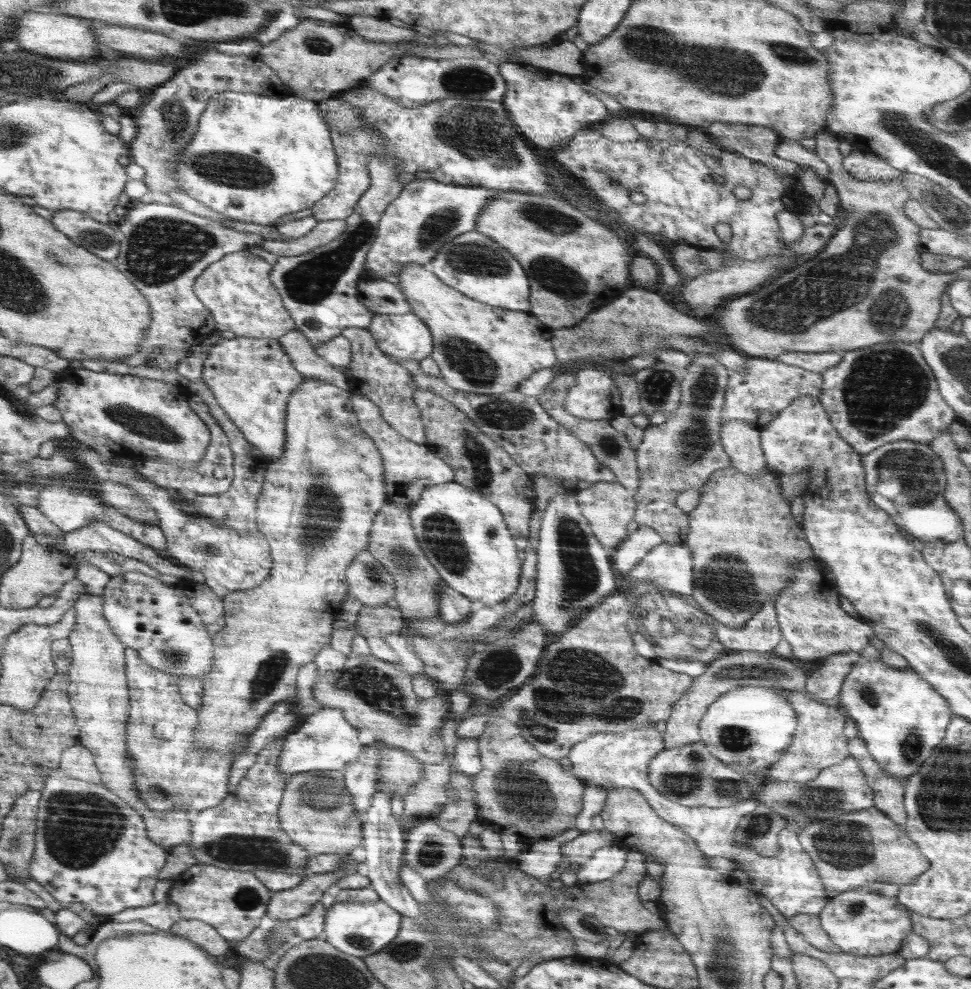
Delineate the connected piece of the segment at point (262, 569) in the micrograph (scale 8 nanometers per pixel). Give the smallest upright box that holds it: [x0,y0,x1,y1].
[78,444,272,599]

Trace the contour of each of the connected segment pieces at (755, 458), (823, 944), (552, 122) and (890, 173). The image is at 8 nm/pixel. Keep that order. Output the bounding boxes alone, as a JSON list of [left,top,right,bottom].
[[720,419,767,475],[787,914,841,953],[499,61,611,149],[843,150,906,181]]

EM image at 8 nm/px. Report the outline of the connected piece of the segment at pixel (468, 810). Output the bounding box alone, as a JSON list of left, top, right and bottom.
[436,799,479,844]

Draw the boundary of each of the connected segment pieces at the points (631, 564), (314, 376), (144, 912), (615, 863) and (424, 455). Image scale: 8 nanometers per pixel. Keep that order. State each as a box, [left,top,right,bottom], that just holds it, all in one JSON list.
[[610,526,663,573],[278,329,349,391],[108,900,181,930],[577,845,626,884],[351,392,453,506]]

